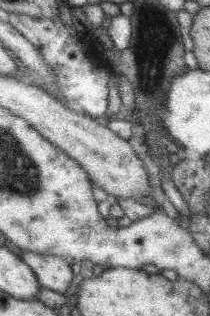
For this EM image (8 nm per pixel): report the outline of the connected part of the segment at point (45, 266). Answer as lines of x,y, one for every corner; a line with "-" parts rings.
19,249
18,257
31,269
41,287
63,295
71,284
73,274
69,267
70,264
58,256

